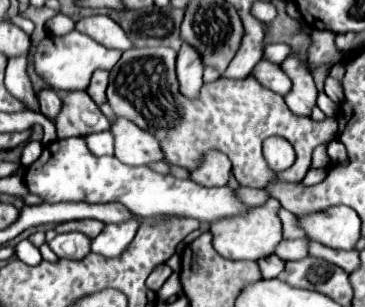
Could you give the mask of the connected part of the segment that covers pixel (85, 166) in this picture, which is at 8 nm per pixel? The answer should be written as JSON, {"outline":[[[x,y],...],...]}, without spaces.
{"outline":[[[64,138],[44,146],[42,156],[26,168],[24,176],[30,194],[40,196],[44,202],[120,202],[128,208],[132,218],[120,224],[106,224],[104,230],[92,240],[92,252],[114,258],[124,252],[132,242],[140,218],[174,214],[196,218],[200,222],[214,222],[234,214],[244,214],[244,206],[228,186],[206,188],[190,180],[180,180],[174,176],[162,176],[146,166],[124,166],[116,156],[92,156],[82,138]]]}

